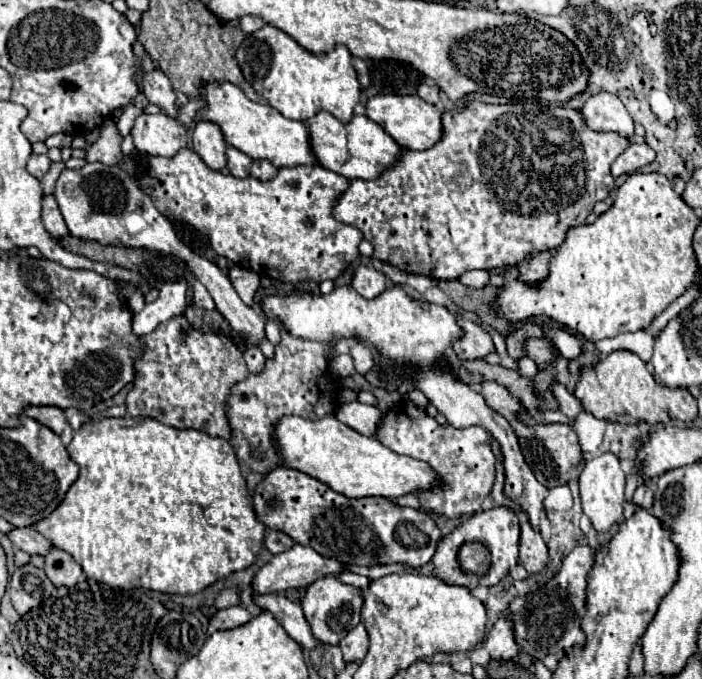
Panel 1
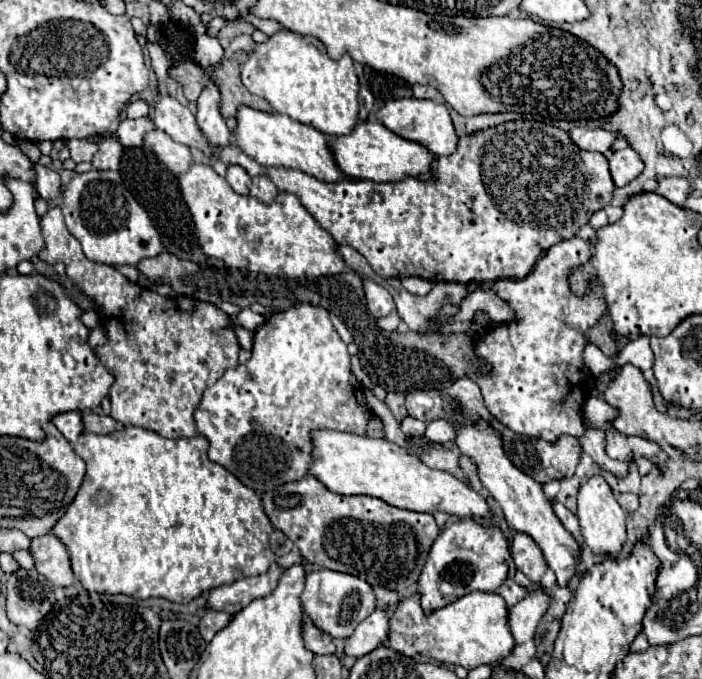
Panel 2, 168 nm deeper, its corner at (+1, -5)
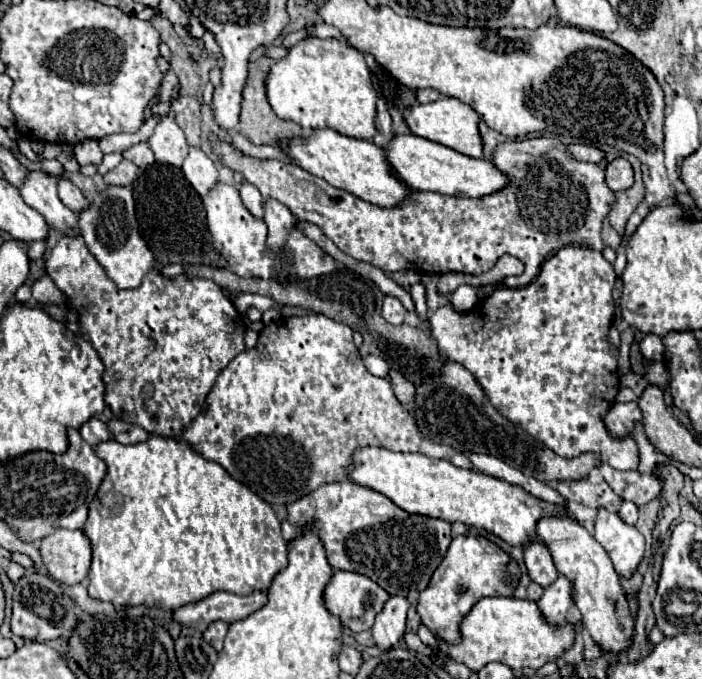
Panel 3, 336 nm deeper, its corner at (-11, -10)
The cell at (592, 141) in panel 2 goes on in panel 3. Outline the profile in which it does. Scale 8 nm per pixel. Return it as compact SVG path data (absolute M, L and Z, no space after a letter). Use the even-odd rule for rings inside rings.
M568 145L570 153L574 155L574 159L580 159L580 161L588 161L588 163L600 163L604 159L604 151L598 149L598 147L592 147L592 145Z

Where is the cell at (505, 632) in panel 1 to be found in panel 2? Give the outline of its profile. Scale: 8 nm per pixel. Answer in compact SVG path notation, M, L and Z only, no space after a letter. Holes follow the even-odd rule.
M540 586L526 594L516 606L510 608L510 630L516 644L534 638L534 632L550 606L550 596L546 586Z

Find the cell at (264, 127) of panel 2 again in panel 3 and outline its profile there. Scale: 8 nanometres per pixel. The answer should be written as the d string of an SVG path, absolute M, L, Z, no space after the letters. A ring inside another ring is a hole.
M328 127L324 129L312 129L306 133L306 137L294 137L294 139L278 139L278 149L288 155L298 167L306 169L308 173L322 177L330 185L344 189L368 203L380 205L380 207L392 207L404 199L404 195L410 193L410 189L400 183L384 155L384 149L362 139L352 139L346 135L340 135L338 131L332 131Z

